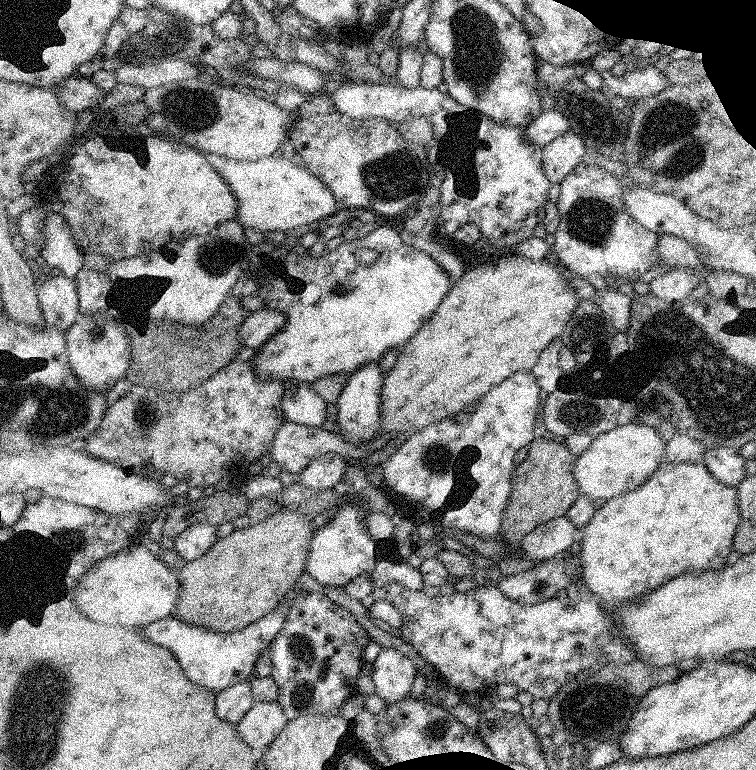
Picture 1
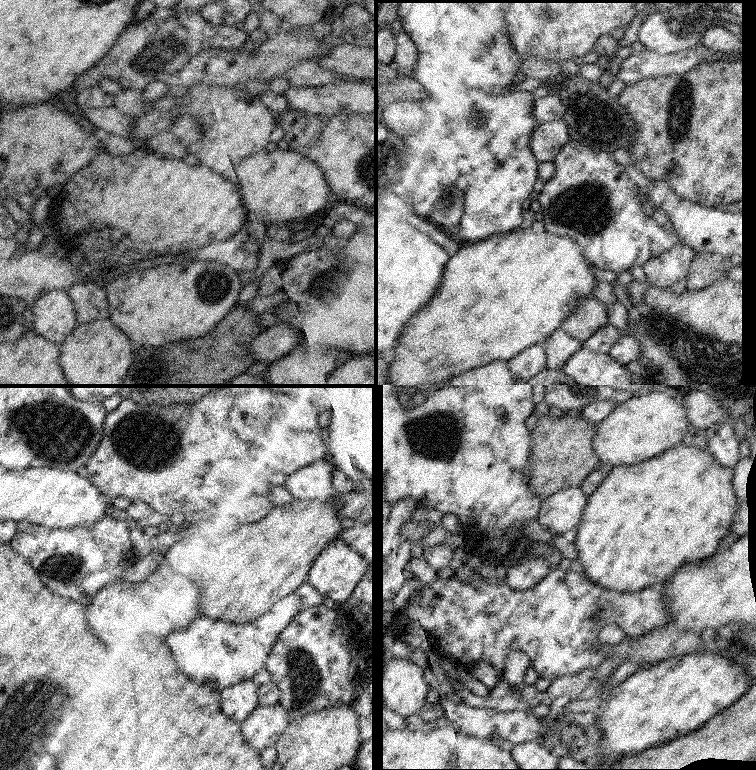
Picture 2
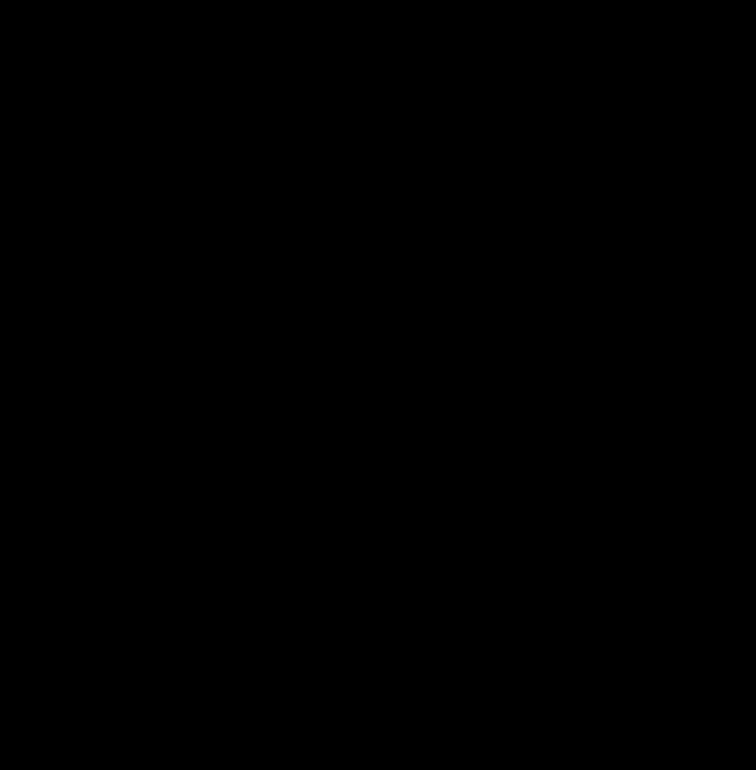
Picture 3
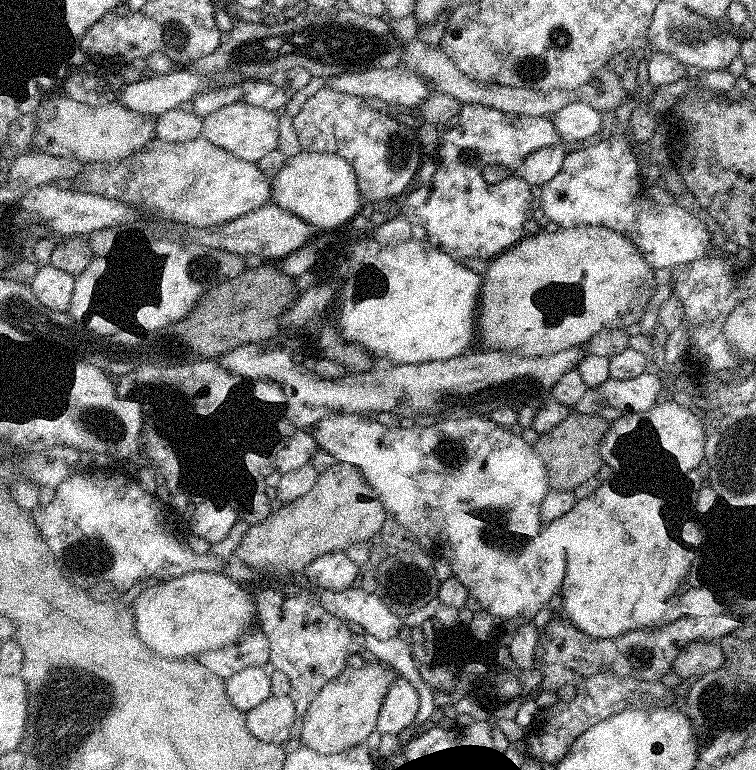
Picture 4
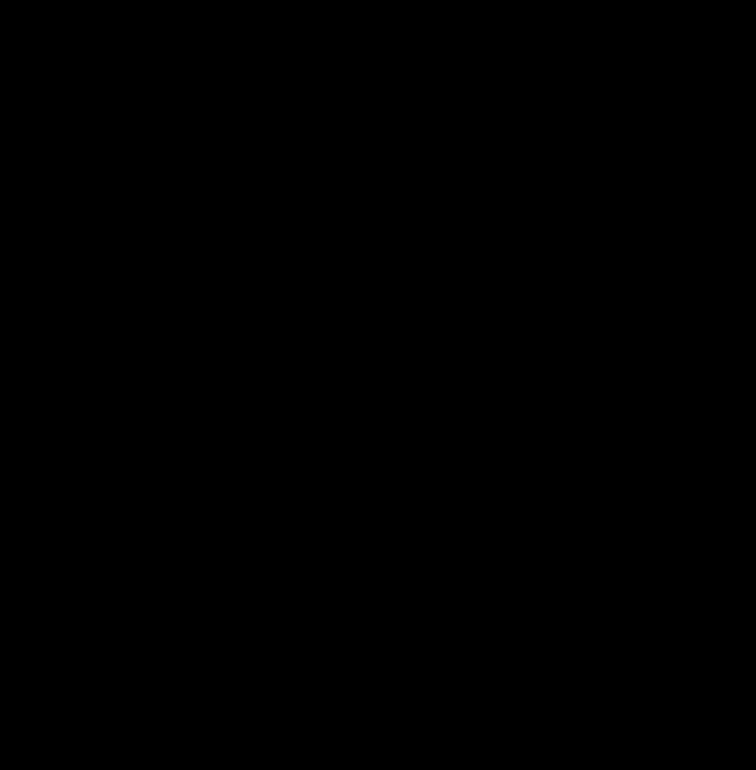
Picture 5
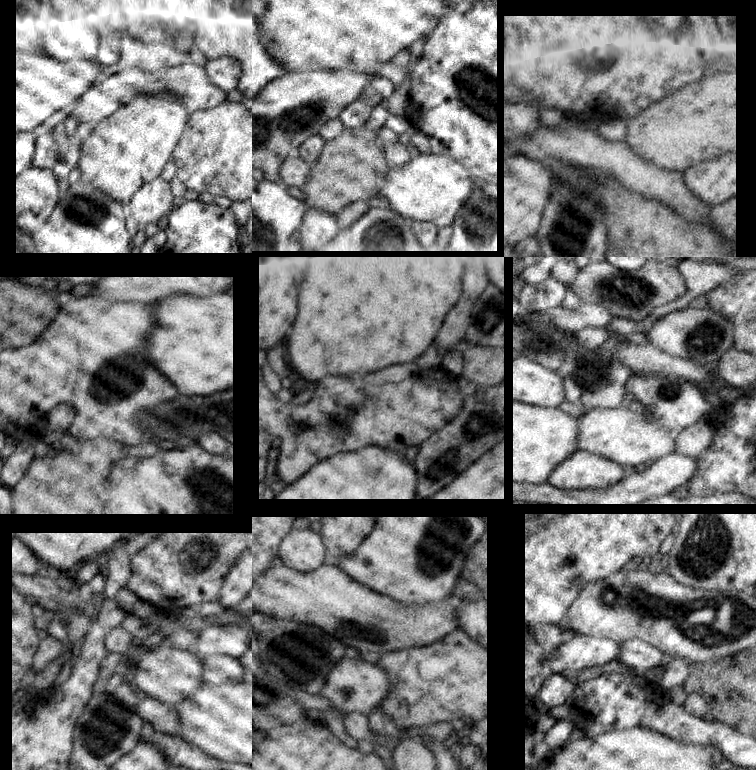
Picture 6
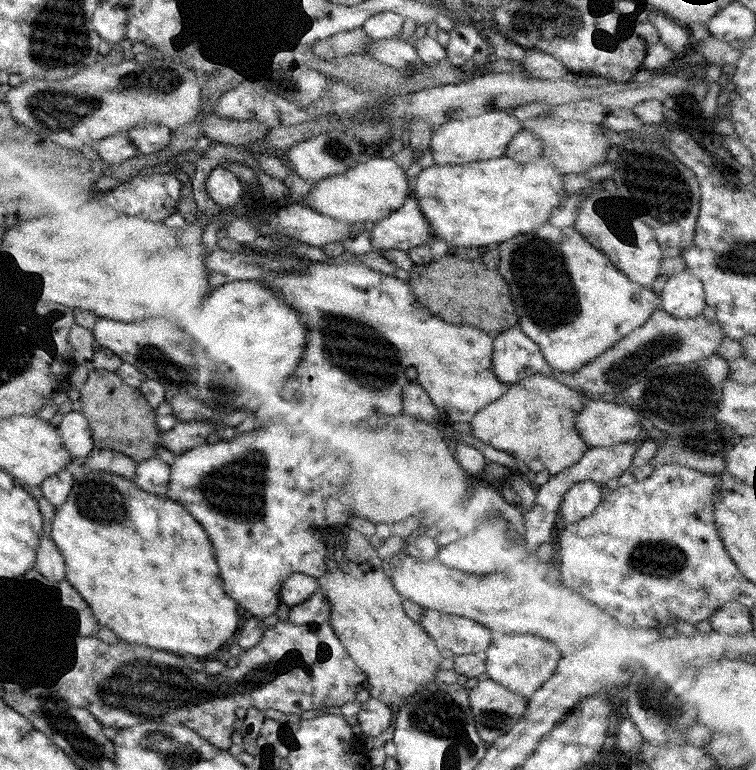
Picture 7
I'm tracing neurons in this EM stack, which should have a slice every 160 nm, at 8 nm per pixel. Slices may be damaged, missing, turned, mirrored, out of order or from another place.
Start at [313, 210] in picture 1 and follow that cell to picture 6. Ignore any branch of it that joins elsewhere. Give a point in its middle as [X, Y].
[626, 436]

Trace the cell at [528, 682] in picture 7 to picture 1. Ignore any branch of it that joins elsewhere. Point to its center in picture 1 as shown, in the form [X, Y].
[233, 704]

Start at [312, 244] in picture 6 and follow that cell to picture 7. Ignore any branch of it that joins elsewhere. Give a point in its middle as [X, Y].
[153, 475]

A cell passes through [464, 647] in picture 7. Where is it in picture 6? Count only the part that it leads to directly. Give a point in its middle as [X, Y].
[189, 84]

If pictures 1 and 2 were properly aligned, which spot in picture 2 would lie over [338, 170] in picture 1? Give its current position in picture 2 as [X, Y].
[324, 164]

